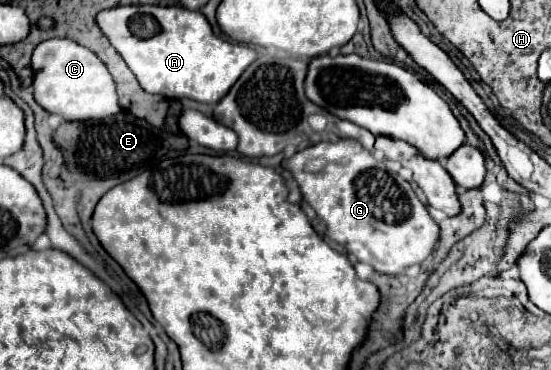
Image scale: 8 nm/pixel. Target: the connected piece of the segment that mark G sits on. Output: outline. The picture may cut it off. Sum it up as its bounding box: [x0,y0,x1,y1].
[283,141,439,281]

